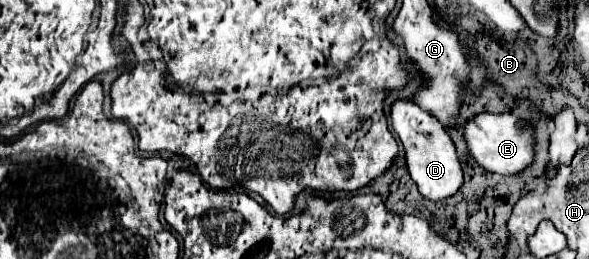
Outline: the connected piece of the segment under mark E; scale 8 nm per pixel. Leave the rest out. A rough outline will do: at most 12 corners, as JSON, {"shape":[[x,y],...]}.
{"shape":[[478,113],[462,129],[470,157],[514,175],[534,159],[534,137],[510,113]]}

